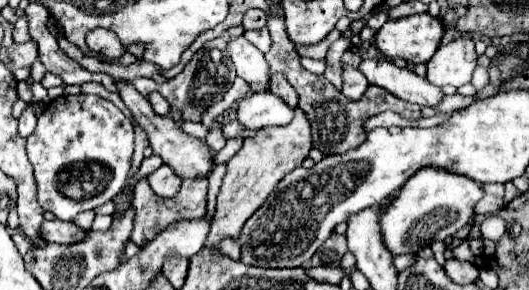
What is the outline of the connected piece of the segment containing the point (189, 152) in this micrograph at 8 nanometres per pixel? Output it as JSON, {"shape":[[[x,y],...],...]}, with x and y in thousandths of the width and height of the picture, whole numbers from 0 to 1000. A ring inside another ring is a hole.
{"shape":[[[219,276],[219,303],[223,303],[223,324],[231,331],[238,372],[250,386],[253,414],[261,428],[268,428],[272,455],[280,462],[280,490],[287,503],[289,531],[306,538],[306,552],[314,559],[340,614],[382,614],[382,607],[393,607],[393,593],[401,586],[401,524],[397,510],[389,503],[389,490],[359,469],[359,462],[348,462],[340,448],[340,428],[329,421],[321,400],[299,400],[284,352],[238,276]]]}

